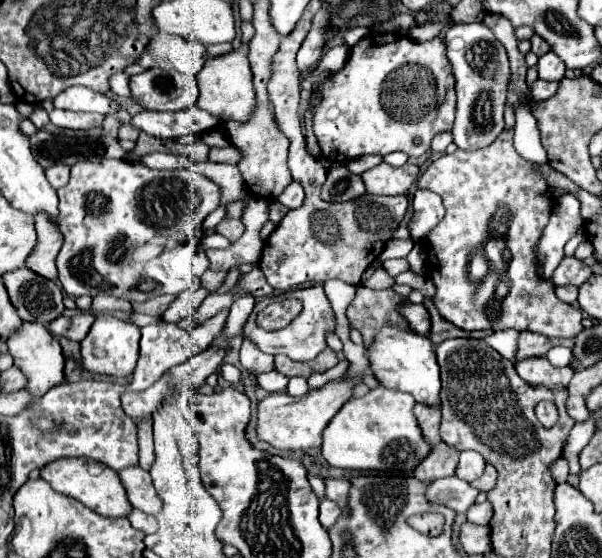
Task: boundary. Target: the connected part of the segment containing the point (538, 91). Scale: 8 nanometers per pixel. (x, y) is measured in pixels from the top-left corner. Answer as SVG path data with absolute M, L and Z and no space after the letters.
M536 80L534 84L532 84L532 96L534 96L534 100L546 100L546 98L550 98L550 96L554 96L556 94L556 90L558 90L558 86L560 86L560 82L546 82L546 80Z

